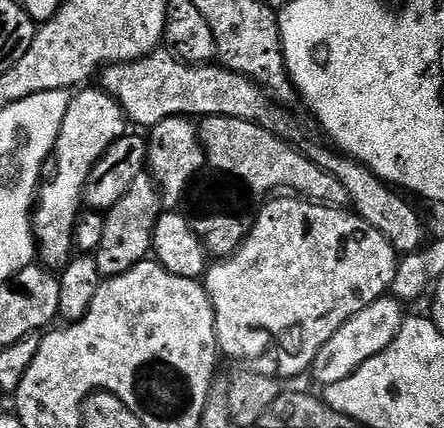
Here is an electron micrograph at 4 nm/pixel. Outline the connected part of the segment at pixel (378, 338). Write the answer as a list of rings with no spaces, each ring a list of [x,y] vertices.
[[[388,295],[369,303],[365,311],[353,315],[353,319],[349,319],[340,327],[333,339],[326,341],[315,356],[313,374],[315,373],[316,379],[320,381],[320,386],[326,387],[333,383],[341,383],[341,379],[349,379],[349,375],[353,375],[357,367],[373,359],[373,355],[385,351],[385,347],[393,343],[397,331],[401,331],[405,320],[403,309],[404,306],[400,302]]]

